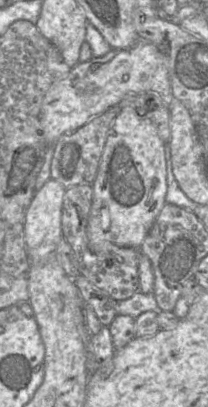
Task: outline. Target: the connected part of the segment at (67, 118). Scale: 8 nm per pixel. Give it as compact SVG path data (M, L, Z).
M139 40L128 49L111 49L104 56L93 57L87 62L79 62L71 68L66 78L53 83L43 98L40 123L46 143L55 145L62 135L82 127L90 119L104 113L109 108L117 107L128 94L140 92L156 92L167 105L170 105L174 99L167 60L164 54L151 42Z

